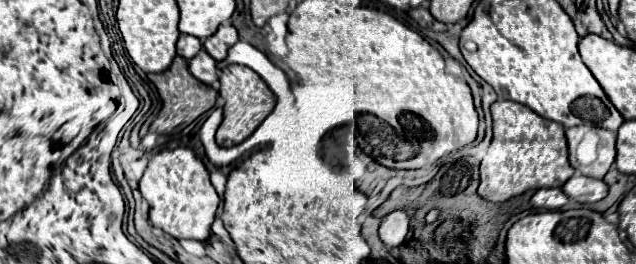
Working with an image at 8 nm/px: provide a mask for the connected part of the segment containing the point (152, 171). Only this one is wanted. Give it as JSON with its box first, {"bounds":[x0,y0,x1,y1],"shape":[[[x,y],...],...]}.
{"bounds":[139,148,219,240],"shape":[[[189,148],[161,150],[153,154],[141,182],[139,190],[143,198],[149,202],[149,220],[153,226],[161,228],[169,236],[181,240],[209,240],[211,224],[215,220],[215,212],[219,206],[219,196],[209,180],[209,172],[203,160]]]}

